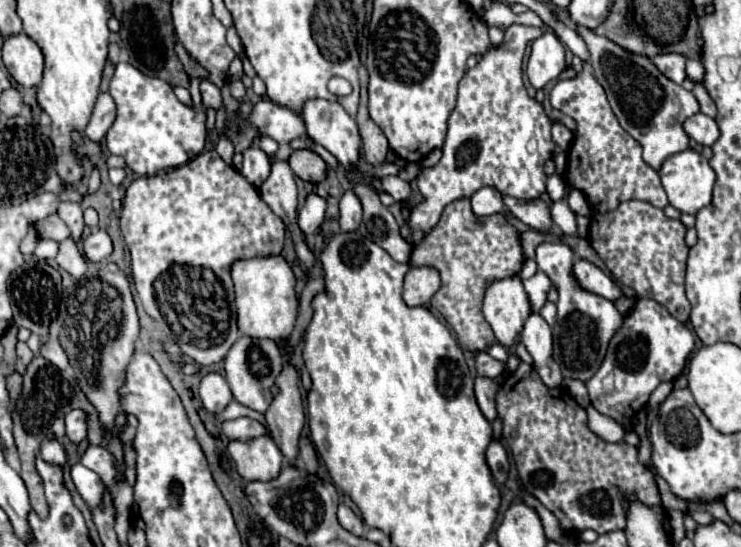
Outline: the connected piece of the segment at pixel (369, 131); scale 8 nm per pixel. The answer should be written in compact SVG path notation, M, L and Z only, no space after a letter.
M364 66L358 68L360 72L360 108L356 114L356 122L360 128L360 136L362 136L362 146L364 146L364 160L370 164L382 164L388 152L388 140L384 136L384 132L376 126L376 122L370 118L368 114L368 72Z

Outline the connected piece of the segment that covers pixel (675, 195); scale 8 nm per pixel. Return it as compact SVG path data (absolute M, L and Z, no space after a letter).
M692 148L682 150L682 152L672 154L670 158L666 158L662 168L660 168L660 180L662 180L662 186L668 194L670 204L676 210L680 210L682 214L696 214L700 208L704 208L712 202L712 186L714 186L716 174L710 168L708 160Z

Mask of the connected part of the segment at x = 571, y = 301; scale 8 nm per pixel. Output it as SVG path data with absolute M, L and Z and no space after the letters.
M544 242L536 248L538 268L544 274L548 274L548 278L554 282L554 286L558 288L558 294L560 294L558 304L556 304L558 318L556 318L556 324L552 326L554 360L560 366L564 366L564 368L560 368L564 378L576 378L576 380L586 382L600 368L610 338L614 336L618 326L622 326L622 314L616 310L616 306L610 300L578 286L578 282L572 274L574 258L576 256L574 256L572 248L564 242Z

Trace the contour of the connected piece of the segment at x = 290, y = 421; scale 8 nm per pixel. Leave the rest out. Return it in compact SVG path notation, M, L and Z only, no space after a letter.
M284 362L284 370L278 376L280 394L274 396L266 412L266 422L272 432L272 440L284 454L290 466L298 466L298 440L306 422L302 398L298 390L298 372L288 362Z

